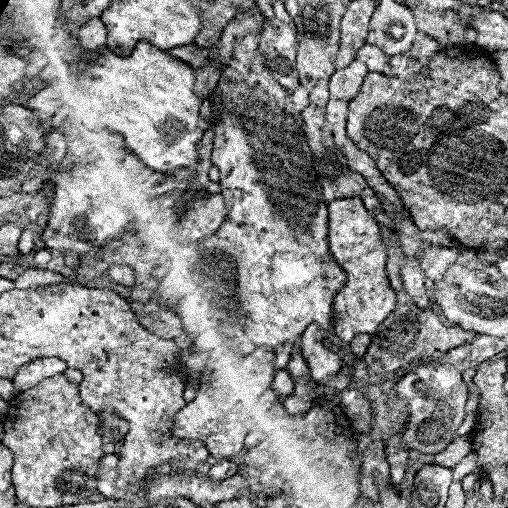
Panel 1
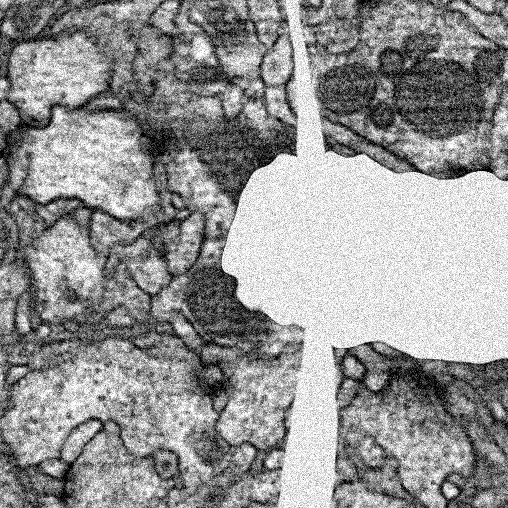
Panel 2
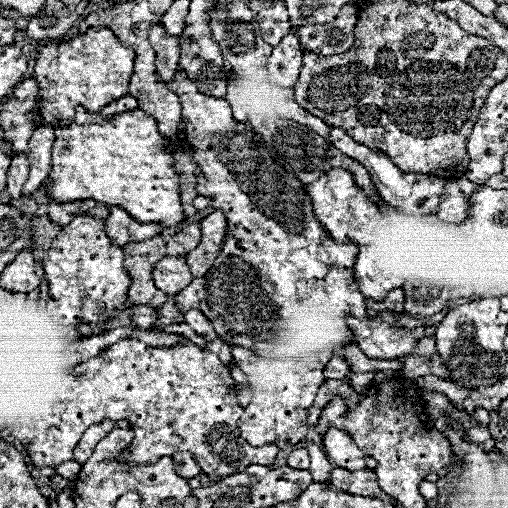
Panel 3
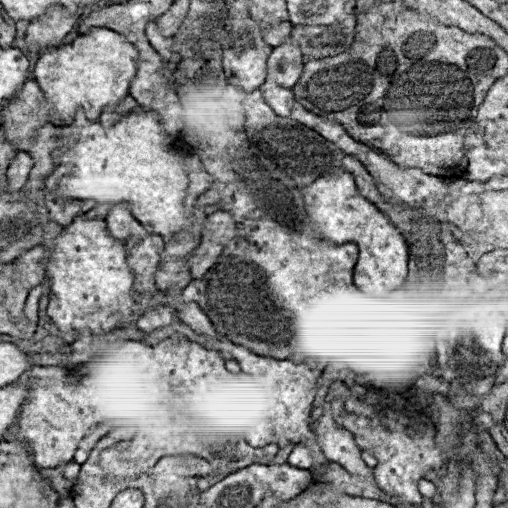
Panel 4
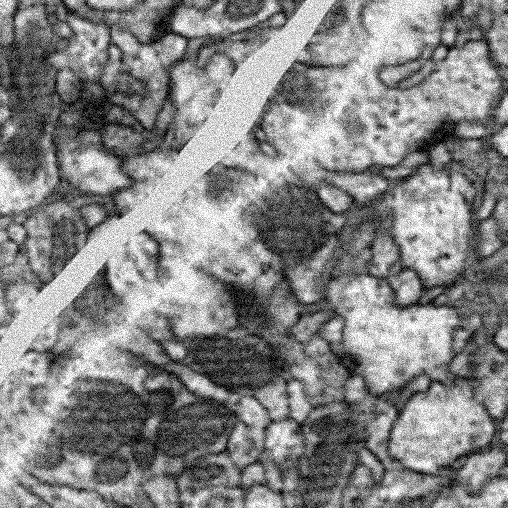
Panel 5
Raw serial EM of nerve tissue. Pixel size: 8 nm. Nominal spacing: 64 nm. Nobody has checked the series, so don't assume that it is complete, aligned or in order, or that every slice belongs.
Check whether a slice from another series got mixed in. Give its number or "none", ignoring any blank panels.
none

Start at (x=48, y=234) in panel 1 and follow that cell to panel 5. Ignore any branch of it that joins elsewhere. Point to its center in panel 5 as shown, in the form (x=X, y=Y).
(x=427, y=214)

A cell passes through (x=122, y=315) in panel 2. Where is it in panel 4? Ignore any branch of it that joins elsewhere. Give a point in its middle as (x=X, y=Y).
(x=150, y=320)

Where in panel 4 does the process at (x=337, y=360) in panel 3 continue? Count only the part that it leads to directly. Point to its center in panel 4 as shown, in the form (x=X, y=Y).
(x=338, y=371)

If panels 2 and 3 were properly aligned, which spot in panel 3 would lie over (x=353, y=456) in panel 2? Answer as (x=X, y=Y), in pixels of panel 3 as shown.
(x=328, y=456)

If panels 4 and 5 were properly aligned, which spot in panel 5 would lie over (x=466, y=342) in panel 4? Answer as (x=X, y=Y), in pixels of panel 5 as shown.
(x=27, y=175)

